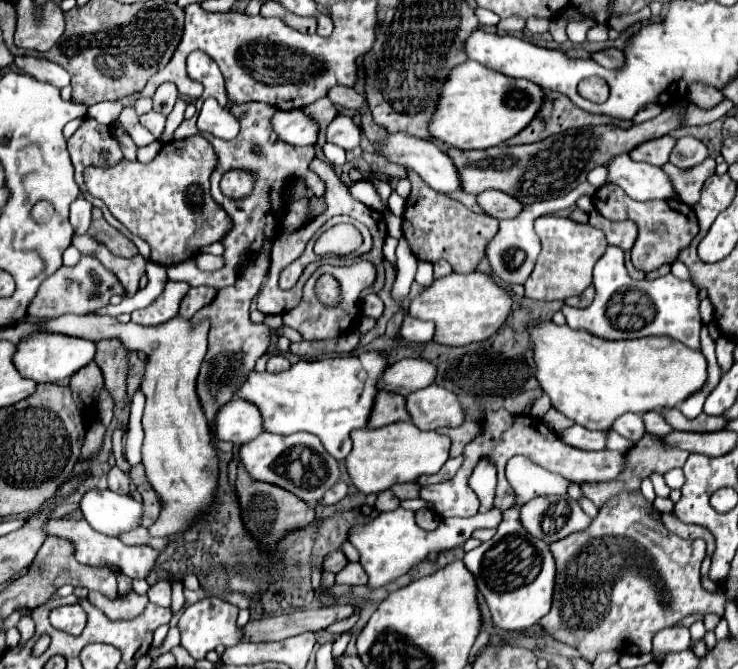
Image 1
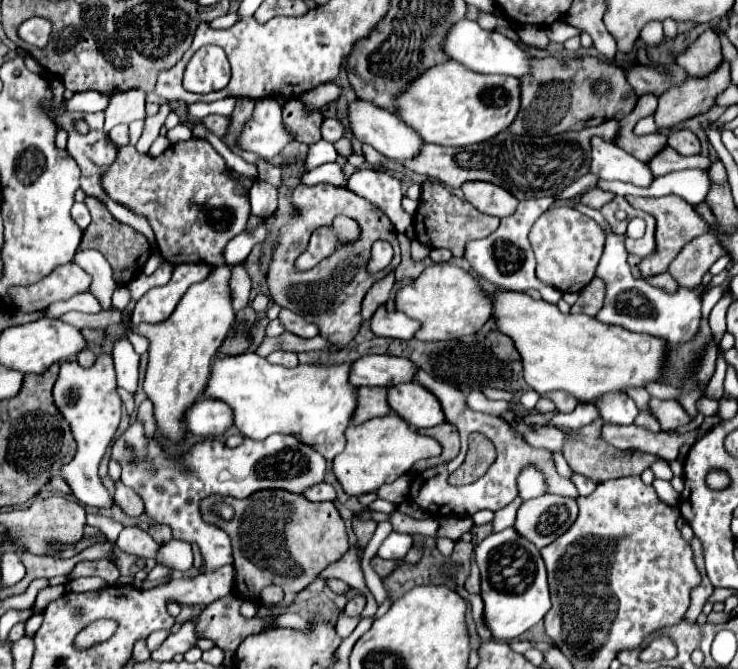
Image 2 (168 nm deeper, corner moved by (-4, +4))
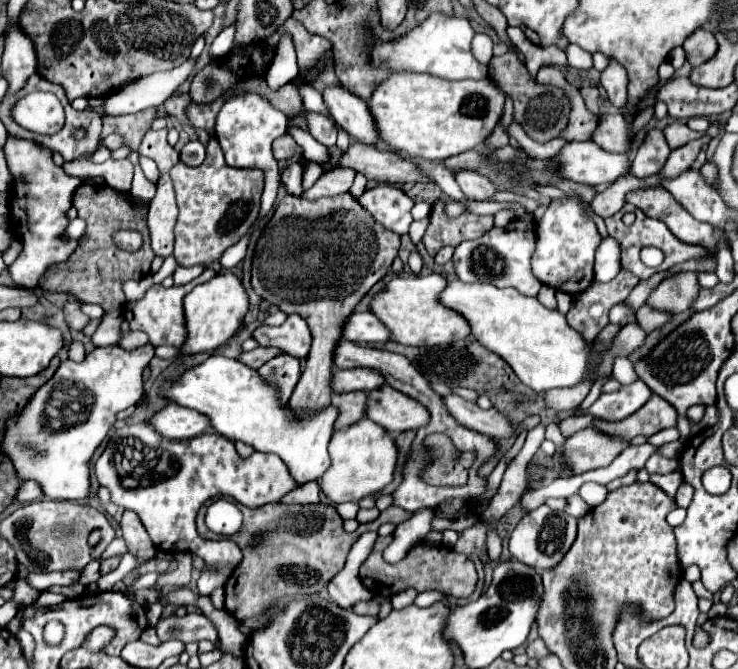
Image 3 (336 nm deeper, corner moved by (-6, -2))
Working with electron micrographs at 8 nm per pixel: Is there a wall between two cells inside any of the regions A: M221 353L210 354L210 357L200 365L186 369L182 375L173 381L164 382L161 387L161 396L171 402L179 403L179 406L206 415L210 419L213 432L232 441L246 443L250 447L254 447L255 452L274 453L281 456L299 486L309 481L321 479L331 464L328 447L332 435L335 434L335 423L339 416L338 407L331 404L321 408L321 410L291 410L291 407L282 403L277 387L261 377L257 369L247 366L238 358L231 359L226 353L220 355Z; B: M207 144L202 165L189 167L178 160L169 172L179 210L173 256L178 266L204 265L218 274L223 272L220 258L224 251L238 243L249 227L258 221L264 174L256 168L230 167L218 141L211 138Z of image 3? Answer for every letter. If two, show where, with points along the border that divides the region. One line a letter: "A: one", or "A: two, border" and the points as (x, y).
A: one
B: one

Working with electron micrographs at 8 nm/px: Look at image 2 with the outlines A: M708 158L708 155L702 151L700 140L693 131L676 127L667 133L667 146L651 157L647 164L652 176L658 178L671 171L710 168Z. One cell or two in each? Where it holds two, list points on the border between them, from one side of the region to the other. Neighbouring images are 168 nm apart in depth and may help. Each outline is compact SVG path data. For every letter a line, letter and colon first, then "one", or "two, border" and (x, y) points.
A: two, border (667, 146), (673, 147), (683, 155), (703, 152)

